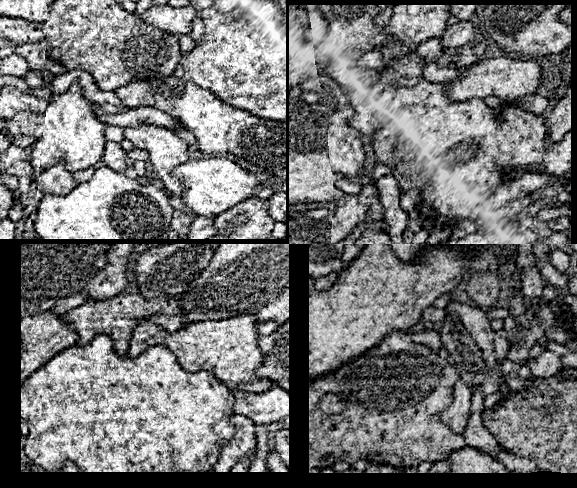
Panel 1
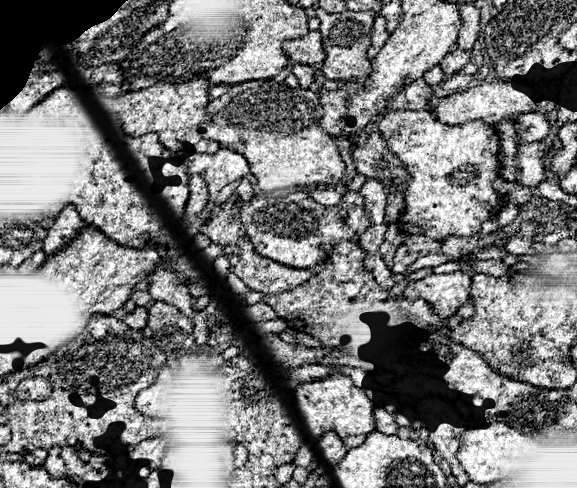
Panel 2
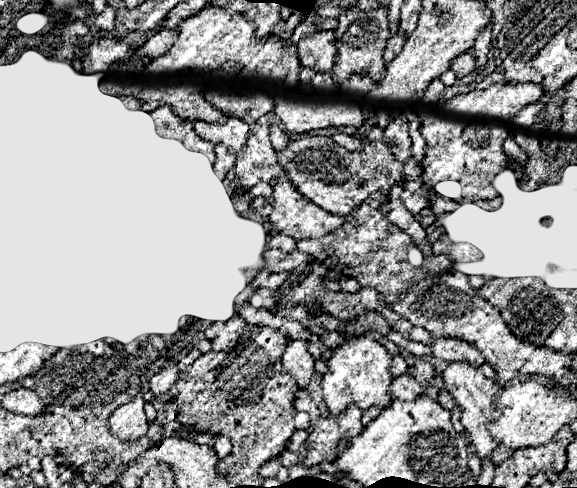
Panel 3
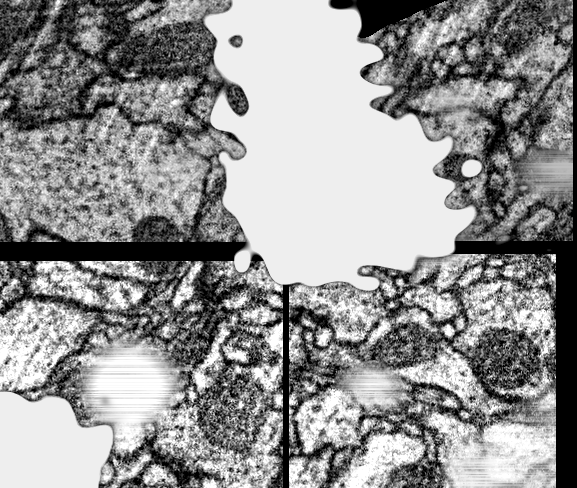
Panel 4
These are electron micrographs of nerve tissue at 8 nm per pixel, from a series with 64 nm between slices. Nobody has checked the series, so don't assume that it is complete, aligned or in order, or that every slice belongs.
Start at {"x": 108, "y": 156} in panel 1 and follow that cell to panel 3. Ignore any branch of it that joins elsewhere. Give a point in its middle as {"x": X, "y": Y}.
{"x": 406, "y": 387}

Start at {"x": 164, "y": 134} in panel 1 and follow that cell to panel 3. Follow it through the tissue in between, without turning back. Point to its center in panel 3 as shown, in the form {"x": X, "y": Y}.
{"x": 478, "y": 398}

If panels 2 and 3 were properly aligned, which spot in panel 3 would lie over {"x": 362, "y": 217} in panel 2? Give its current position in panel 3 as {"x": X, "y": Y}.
{"x": 388, "y": 169}

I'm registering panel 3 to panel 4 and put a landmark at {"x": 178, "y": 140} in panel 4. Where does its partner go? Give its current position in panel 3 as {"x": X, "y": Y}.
{"x": 187, "y": 126}

